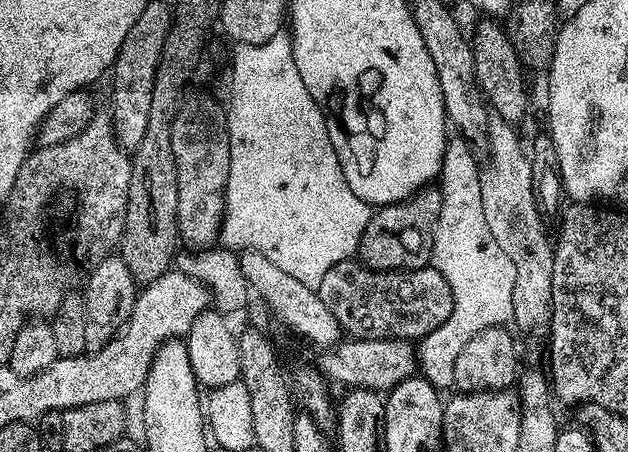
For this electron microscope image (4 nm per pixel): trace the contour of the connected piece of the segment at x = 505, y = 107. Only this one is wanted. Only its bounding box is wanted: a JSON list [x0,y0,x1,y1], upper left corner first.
[471,16,529,124]

